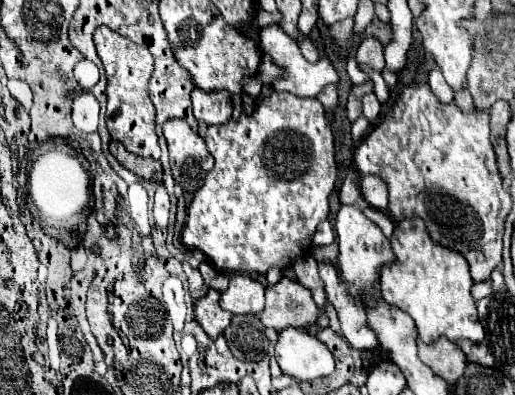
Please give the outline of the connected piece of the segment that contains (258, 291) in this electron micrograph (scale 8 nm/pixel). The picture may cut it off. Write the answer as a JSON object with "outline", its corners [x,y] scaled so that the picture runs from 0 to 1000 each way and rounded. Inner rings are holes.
{"outline":[[[447,694],[447,724],[427,749],[431,785],[450,795],[505,795],[513,785],[513,724],[478,694]]]}

